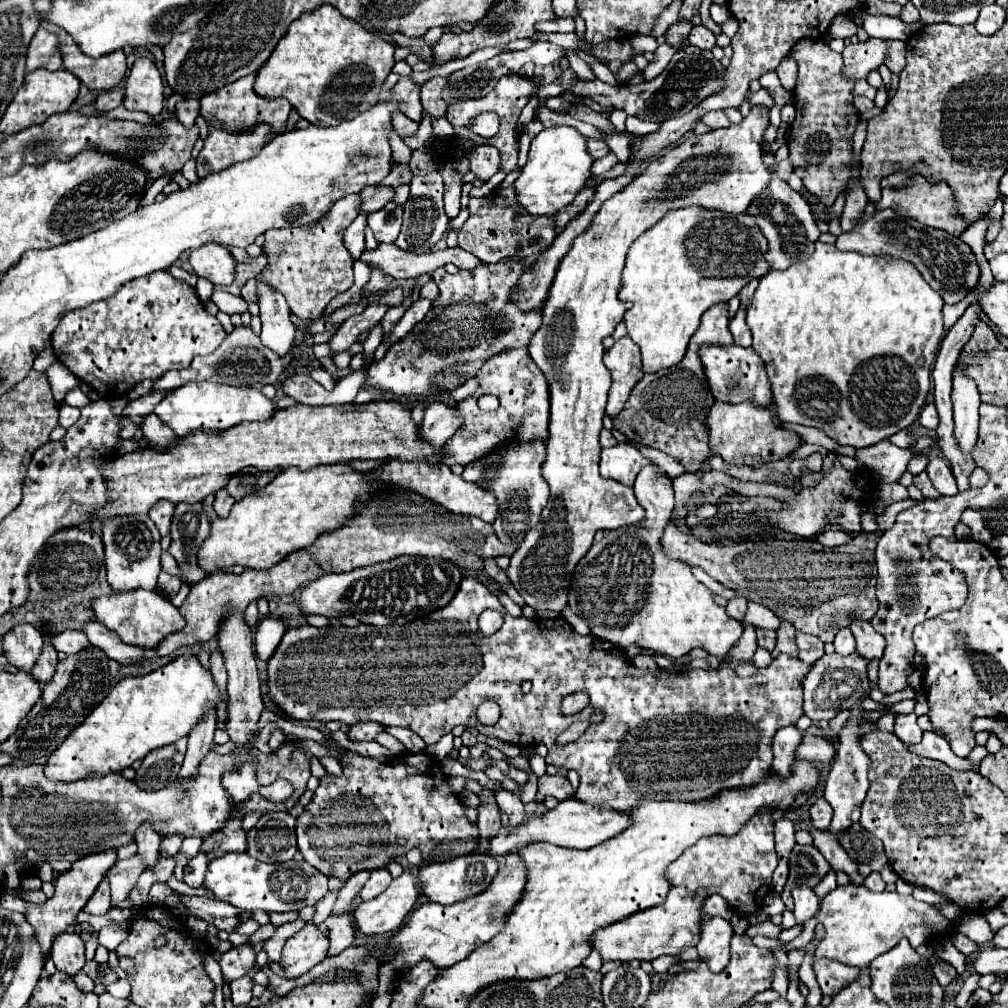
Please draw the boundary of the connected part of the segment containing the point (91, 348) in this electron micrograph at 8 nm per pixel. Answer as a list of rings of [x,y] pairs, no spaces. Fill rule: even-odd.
[[[159,270],[125,282],[109,300],[67,312],[53,330],[51,344],[59,362],[63,362],[79,380],[97,390],[99,396],[121,398],[145,378],[157,380],[169,370],[187,368],[195,356],[213,352],[225,336],[227,334],[219,320],[211,316],[197,298],[195,288],[175,280],[167,270]]]

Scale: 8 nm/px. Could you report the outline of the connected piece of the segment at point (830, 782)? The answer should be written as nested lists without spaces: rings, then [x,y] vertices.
[[[851,716],[841,732],[839,732],[839,746],[837,746],[837,758],[829,770],[829,776],[825,780],[825,800],[833,808],[833,820],[829,826],[829,832],[835,836],[849,828],[853,822],[859,820],[861,814],[861,804],[865,800],[865,794],[869,790],[869,770],[871,770],[871,758],[869,754],[861,748],[861,736],[863,736],[863,720]]]

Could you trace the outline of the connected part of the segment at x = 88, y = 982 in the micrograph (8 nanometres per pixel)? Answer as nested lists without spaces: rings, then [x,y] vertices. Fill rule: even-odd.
[[[79,970],[77,972],[77,976],[73,976],[73,982],[75,982],[75,986],[79,988],[79,990],[83,990],[83,992],[91,992],[93,990],[93,980],[83,972],[83,970]]]

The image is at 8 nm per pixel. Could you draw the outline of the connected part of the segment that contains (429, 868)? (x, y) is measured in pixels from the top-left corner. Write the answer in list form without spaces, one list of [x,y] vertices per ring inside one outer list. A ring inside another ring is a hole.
[[[473,852],[467,856],[459,856],[453,858],[449,862],[433,862],[433,864],[423,864],[419,868],[417,880],[421,886],[421,892],[431,900],[431,902],[439,902],[439,904],[455,904],[459,900],[465,900],[469,896],[475,896],[479,892],[483,892],[489,882],[493,880],[493,876],[497,874],[499,868],[499,860],[497,856],[491,854],[481,854],[481,852]]]

